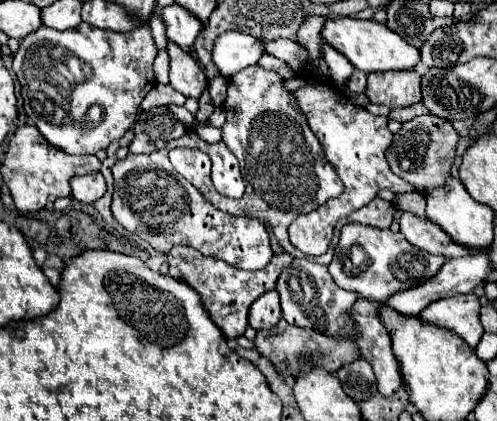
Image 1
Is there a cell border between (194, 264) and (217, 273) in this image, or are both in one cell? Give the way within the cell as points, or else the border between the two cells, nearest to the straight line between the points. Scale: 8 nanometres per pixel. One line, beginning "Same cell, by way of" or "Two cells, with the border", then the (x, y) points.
Same cell, by way of (206, 266)

